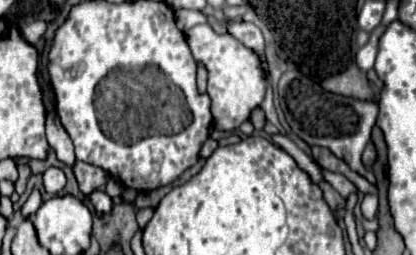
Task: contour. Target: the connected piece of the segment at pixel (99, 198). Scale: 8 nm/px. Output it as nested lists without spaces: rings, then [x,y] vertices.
[[[95,190],[88,196],[94,209],[100,213],[110,213],[113,208],[113,200],[105,192]]]

